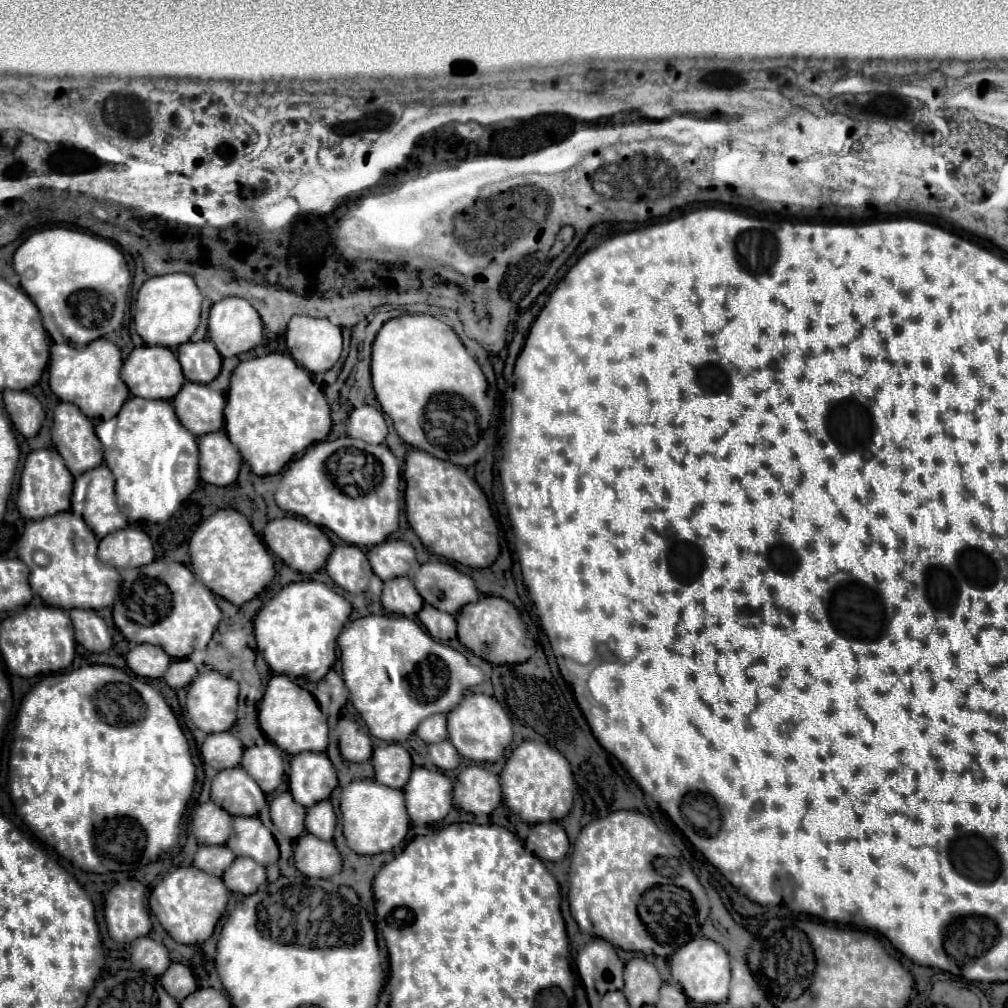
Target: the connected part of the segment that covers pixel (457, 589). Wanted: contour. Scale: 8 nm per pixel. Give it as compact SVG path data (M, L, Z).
M429 560L417 570L413 584L429 606L455 614L469 602L479 600L475 582L455 566L439 560Z

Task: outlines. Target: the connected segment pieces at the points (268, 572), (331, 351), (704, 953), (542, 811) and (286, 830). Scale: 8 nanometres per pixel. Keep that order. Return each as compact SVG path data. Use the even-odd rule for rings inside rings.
M217 510L213 516L209 516L193 532L189 540L189 554L195 578L205 582L211 592L233 604L253 600L275 578L271 554L253 532L249 520L237 510Z
M293 316L285 340L293 360L313 374L327 372L341 356L341 328L327 318Z
M695 938L671 956L671 974L693 1002L725 1002L729 996L729 954L709 938Z
M525 740L509 756L505 770L501 772L501 788L505 804L527 824L537 822L559 822L573 808L575 780L569 770L569 762L557 750L547 744Z
M283 792L271 800L271 820L277 830L291 840L297 840L305 832L305 808L297 804L289 792Z

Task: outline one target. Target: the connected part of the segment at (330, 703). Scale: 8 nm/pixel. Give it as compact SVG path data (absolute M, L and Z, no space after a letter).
M331 669L325 678L307 686L309 692L295 682L275 674L271 676L263 700L259 704L259 726L265 736L283 752L299 754L305 750L311 752L325 752L328 746L329 725L328 721L337 721L340 712L348 700L348 690L341 675Z

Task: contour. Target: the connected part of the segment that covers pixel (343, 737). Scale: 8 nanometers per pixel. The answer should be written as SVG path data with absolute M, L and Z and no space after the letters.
M339 720L337 724L339 730L339 748L341 748L341 756L347 762L367 762L371 758L371 736L359 728L357 722L353 720Z

